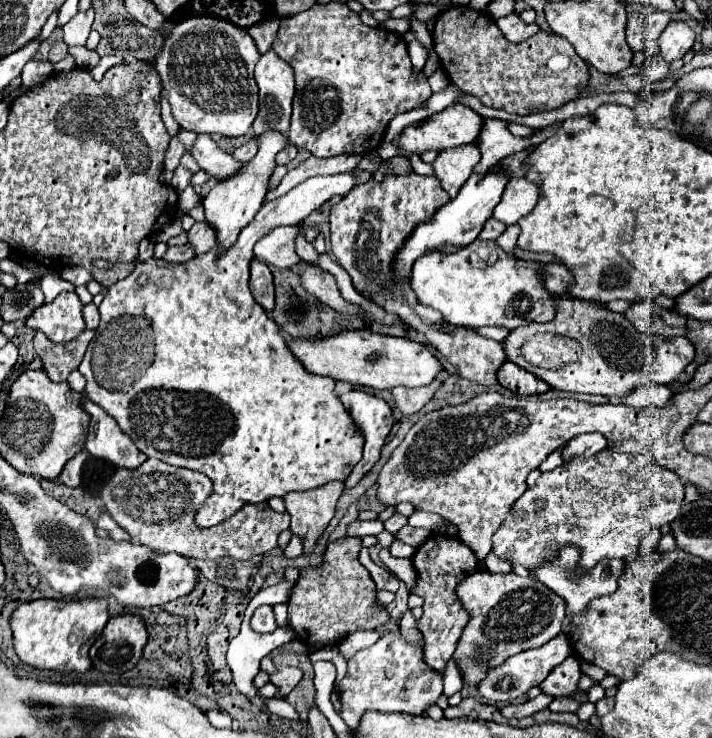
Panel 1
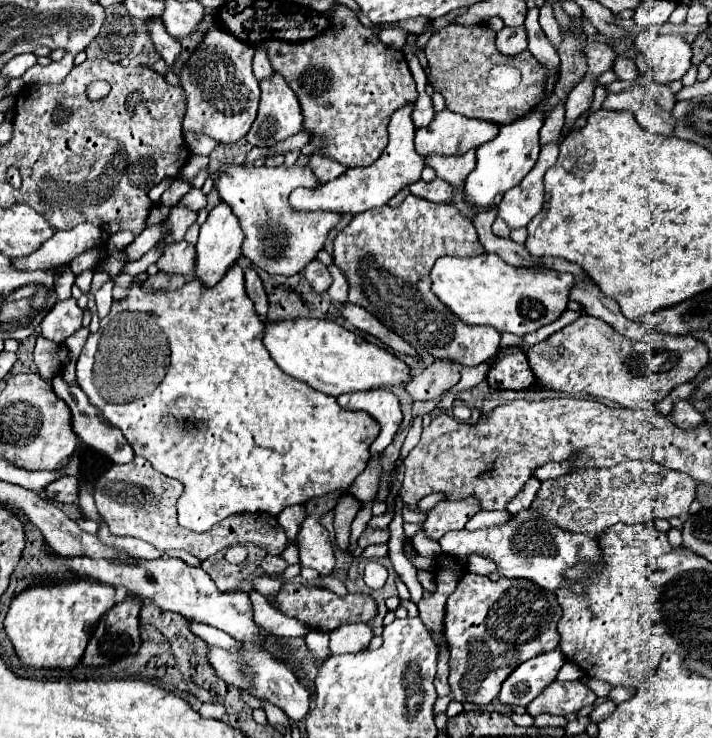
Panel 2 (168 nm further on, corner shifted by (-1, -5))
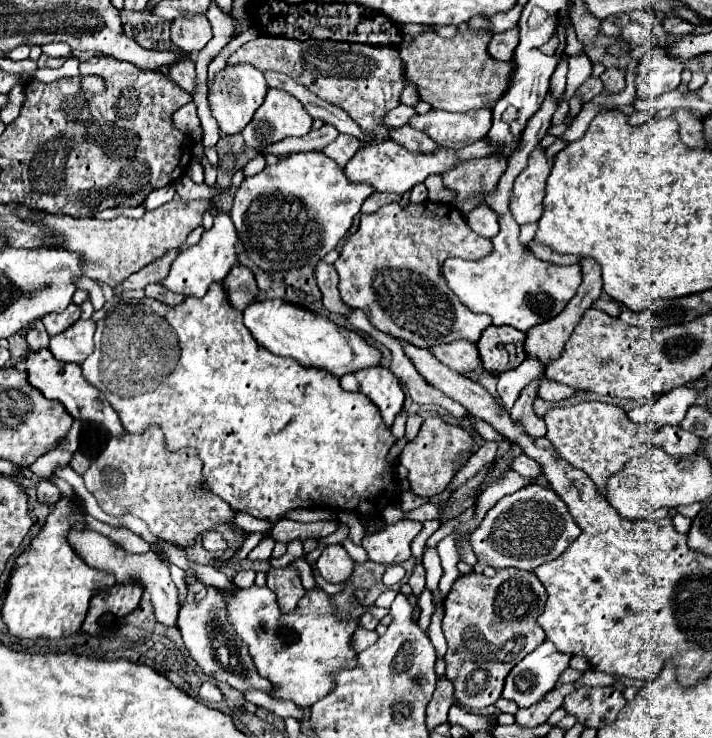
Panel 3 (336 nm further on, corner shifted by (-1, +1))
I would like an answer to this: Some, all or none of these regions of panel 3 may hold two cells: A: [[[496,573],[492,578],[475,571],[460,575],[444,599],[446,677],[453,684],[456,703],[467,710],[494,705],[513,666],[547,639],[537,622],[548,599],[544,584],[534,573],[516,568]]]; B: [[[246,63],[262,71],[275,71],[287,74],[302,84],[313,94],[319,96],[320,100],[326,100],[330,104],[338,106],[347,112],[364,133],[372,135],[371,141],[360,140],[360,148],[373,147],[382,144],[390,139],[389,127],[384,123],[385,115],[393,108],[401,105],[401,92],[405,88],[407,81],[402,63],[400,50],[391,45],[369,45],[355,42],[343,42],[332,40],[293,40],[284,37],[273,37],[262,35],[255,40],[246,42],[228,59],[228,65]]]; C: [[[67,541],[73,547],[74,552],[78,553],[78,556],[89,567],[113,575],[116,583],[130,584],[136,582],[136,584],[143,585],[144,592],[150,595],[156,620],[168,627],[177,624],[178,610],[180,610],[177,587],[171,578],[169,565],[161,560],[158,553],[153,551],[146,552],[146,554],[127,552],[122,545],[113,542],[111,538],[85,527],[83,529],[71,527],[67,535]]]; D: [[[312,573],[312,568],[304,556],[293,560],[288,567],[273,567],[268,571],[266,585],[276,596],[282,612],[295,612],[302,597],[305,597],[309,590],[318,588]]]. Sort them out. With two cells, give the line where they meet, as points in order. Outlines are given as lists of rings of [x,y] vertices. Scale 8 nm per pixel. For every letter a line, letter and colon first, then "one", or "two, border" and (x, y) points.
A: one
B: one
C: one
D: two, border (288, 567), (290, 566), (298, 574), (300, 583), (308, 590)

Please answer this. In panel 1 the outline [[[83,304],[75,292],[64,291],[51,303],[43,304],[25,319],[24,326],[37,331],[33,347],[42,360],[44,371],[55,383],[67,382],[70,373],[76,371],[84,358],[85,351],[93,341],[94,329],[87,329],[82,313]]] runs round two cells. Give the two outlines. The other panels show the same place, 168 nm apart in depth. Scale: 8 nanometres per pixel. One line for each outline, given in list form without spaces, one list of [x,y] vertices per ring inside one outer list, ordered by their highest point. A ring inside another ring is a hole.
[[[64,291],[25,319],[24,326],[40,331],[53,343],[67,344],[86,330],[83,304],[75,292]]]
[[[86,328],[73,341],[57,344],[50,341],[44,333],[37,331],[33,347],[42,360],[48,378],[55,383],[67,382],[70,373],[78,369],[94,336],[95,330]]]

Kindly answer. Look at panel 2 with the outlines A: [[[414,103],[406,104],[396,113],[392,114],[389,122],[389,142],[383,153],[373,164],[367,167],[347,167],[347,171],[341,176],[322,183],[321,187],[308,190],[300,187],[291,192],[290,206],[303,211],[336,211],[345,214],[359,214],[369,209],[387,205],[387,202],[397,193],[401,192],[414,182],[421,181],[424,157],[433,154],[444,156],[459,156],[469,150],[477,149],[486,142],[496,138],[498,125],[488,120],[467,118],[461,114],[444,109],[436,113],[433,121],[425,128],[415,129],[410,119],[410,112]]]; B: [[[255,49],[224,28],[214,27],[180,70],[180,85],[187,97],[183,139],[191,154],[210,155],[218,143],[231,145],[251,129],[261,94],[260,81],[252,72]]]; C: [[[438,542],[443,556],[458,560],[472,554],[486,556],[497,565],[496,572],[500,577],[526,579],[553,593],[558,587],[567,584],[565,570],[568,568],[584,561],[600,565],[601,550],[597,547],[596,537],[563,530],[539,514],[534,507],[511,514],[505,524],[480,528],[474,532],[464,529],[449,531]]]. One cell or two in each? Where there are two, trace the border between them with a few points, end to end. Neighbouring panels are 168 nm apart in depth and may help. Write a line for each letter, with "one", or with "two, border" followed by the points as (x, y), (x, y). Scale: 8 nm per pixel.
A: two, border (416, 129), (413, 135), (413, 144), (415, 150), (423, 157)
B: two, border (184, 131), (202, 132), (218, 142)
C: one

